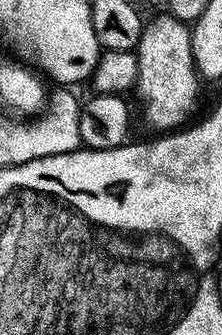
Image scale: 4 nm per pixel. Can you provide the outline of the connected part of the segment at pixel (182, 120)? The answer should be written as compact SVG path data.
M163 17L157 22L149 21L144 27L138 51L140 71L134 90L136 94L140 93L145 120L156 132L175 132L189 125L188 117L200 102L202 79L192 55L193 31L177 18Z

